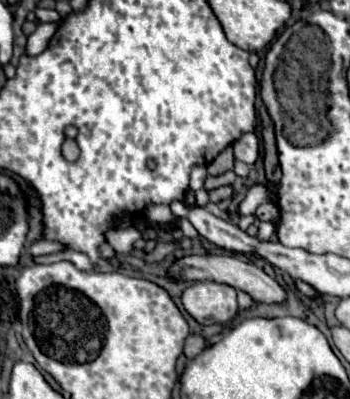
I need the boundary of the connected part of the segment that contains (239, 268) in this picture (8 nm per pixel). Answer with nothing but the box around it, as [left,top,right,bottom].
[171,255,285,303]

